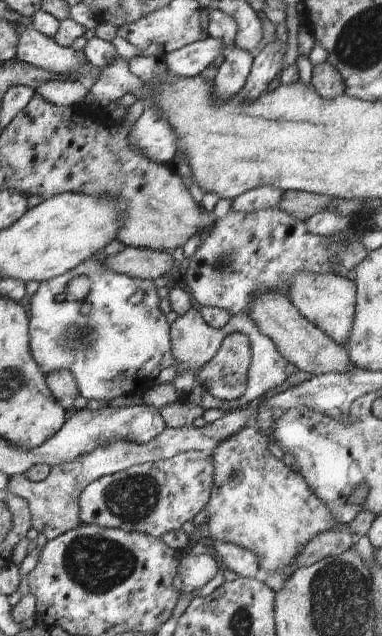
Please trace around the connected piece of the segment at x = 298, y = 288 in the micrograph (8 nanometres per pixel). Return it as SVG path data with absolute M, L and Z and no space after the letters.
M295 272L291 276L291 287L287 288L286 298L305 316L310 323L322 329L341 347L345 346L352 329L357 288L354 281L334 273Z

